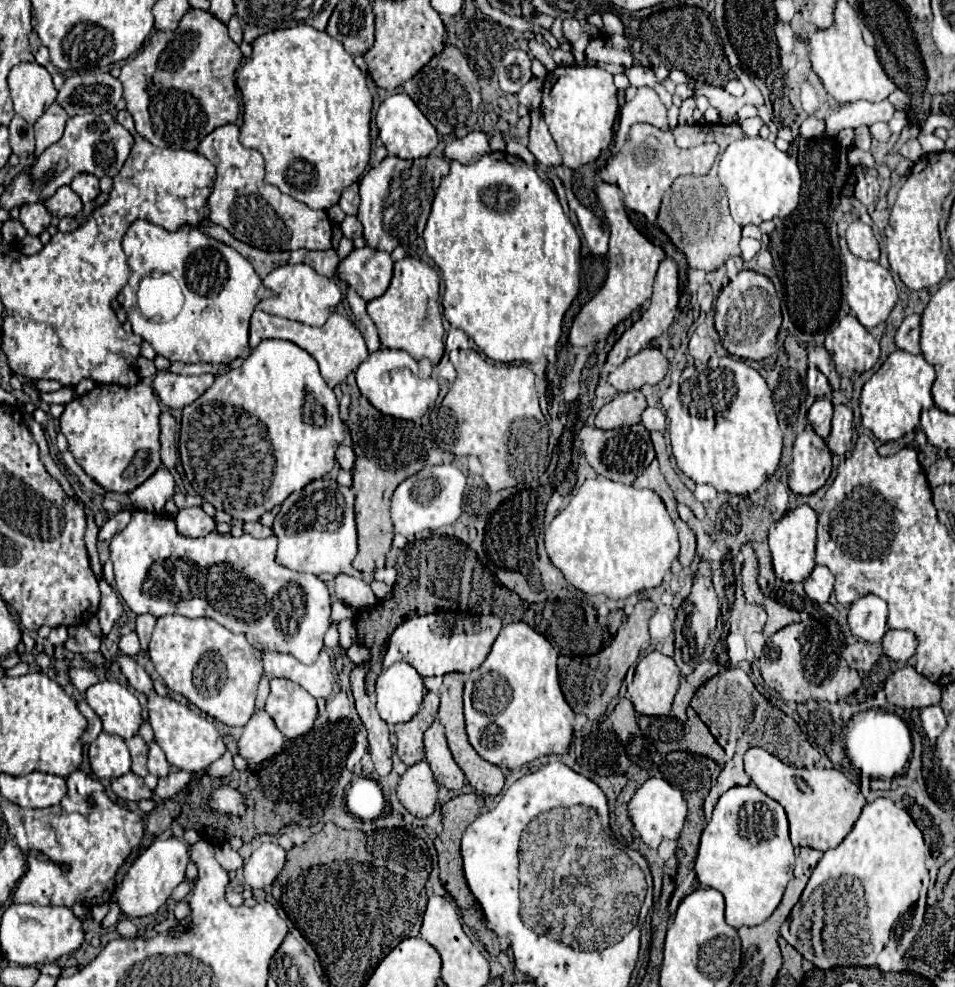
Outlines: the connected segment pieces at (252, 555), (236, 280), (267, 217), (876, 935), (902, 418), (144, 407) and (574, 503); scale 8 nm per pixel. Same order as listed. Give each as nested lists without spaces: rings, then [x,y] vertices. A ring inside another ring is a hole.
[[[133,511],[131,513],[131,523],[121,531],[117,533],[113,539],[111,539],[111,545],[109,545],[109,551],[111,551],[111,561],[113,561],[113,569],[115,569],[115,590],[123,597],[123,601],[127,603],[127,607],[141,615],[141,613],[149,613],[153,617],[163,617],[163,615],[171,615],[171,613],[177,613],[177,615],[183,615],[183,617],[189,617],[189,619],[195,619],[195,617],[209,617],[209,619],[215,619],[219,625],[227,627],[229,631],[233,633],[243,633],[247,637],[247,641],[257,647],[259,651],[279,651],[279,653],[289,653],[293,657],[297,657],[301,663],[309,665],[317,659],[321,647],[323,647],[323,635],[329,627],[329,617],[331,617],[331,597],[329,597],[329,589],[327,585],[317,579],[315,575],[311,573],[297,573],[297,571],[291,571],[291,569],[285,569],[283,565],[277,565],[277,537],[267,537],[267,539],[257,539],[257,537],[251,537],[251,535],[241,535],[239,539],[237,537],[231,537],[231,535],[219,535],[217,531],[201,537],[201,539],[189,539],[189,537],[183,537],[177,527],[175,527],[175,521],[173,517],[165,517],[165,515],[157,515],[157,513],[149,513],[149,511]]]
[[[135,221],[125,237],[123,237],[123,253],[127,255],[127,265],[131,269],[129,281],[123,287],[123,295],[125,295],[125,303],[123,309],[127,313],[127,321],[133,325],[133,333],[143,337],[147,343],[153,345],[153,349],[157,351],[157,355],[169,359],[171,363],[181,361],[181,363],[215,363],[215,365],[227,365],[231,361],[235,361],[237,357],[247,359],[251,349],[249,349],[249,319],[253,315],[253,309],[259,301],[272,297],[273,293],[269,289],[263,287],[261,277],[255,273],[253,265],[239,255],[235,249],[227,247],[225,243],[213,239],[213,237],[205,237],[205,233],[201,233],[199,229],[193,229],[189,225],[183,225],[179,231],[169,233],[163,227],[151,225],[147,221]],[[153,271],[163,271],[173,275],[185,295],[185,305],[181,309],[181,313],[175,317],[175,321],[167,321],[167,323],[159,323],[153,313],[147,311],[145,307],[145,315],[141,314],[137,307],[137,289],[139,283],[145,275],[153,273]]]
[[[227,123],[211,131],[197,147],[197,153],[207,157],[217,167],[215,189],[209,197],[209,219],[223,225],[235,239],[265,251],[309,249],[321,251],[331,247],[331,223],[327,211],[313,211],[305,203],[281,193],[277,187],[263,181],[263,155],[245,149],[239,143],[239,127]]]
[[[883,797],[875,799],[873,803],[867,803],[861,817],[853,825],[851,833],[843,839],[843,843],[837,845],[835,849],[825,851],[821,861],[817,863],[811,881],[807,883],[799,903],[791,911],[787,943],[819,969],[873,967],[877,955],[889,941],[891,927],[894,927],[900,916],[913,910],[913,907],[911,909],[909,907],[917,903],[921,885],[927,885],[929,882],[930,876],[925,865],[928,853],[929,849],[921,831],[917,829],[915,821],[905,809],[897,807],[891,799]]]
[[[909,315],[901,323],[895,335],[897,351],[887,357],[879,371],[863,385],[861,391],[861,417],[863,427],[869,429],[881,443],[895,441],[919,425],[919,415],[923,409],[933,407],[931,387],[935,381],[933,367],[919,355],[919,315]]]
[[[137,383],[133,387],[121,385],[97,385],[93,391],[75,397],[65,405],[59,417],[61,433],[69,441],[69,451],[83,471],[109,493],[131,493],[135,487],[145,483],[161,467],[161,443],[159,443],[159,399],[153,387]]]
[[[587,479],[569,505],[551,521],[545,531],[545,549],[551,563],[565,579],[587,595],[607,595],[609,599],[625,599],[643,589],[661,585],[673,559],[679,553],[677,529],[665,511],[661,497],[651,489],[635,489],[631,485],[609,479]]]

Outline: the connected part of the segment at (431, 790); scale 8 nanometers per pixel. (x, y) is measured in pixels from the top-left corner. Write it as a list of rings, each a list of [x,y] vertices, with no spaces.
[[[421,761],[403,773],[397,785],[397,797],[411,815],[429,817],[437,805],[437,789],[439,785],[427,761]]]

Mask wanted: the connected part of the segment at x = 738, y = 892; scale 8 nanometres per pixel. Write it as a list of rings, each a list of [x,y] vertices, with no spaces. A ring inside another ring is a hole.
[[[753,783],[745,787],[733,787],[719,797],[719,803],[713,809],[713,817],[703,829],[701,847],[695,861],[695,873],[699,883],[717,889],[725,897],[725,921],[733,927],[755,927],[771,917],[771,913],[781,903],[783,891],[793,877],[795,855],[789,841],[789,823],[785,809],[761,793]]]

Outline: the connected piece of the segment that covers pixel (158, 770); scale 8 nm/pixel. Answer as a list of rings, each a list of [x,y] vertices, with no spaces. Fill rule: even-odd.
[[[153,743],[151,751],[149,751],[149,773],[155,777],[167,777],[169,775],[169,763],[167,763],[167,759],[165,759],[165,755],[157,743]]]

